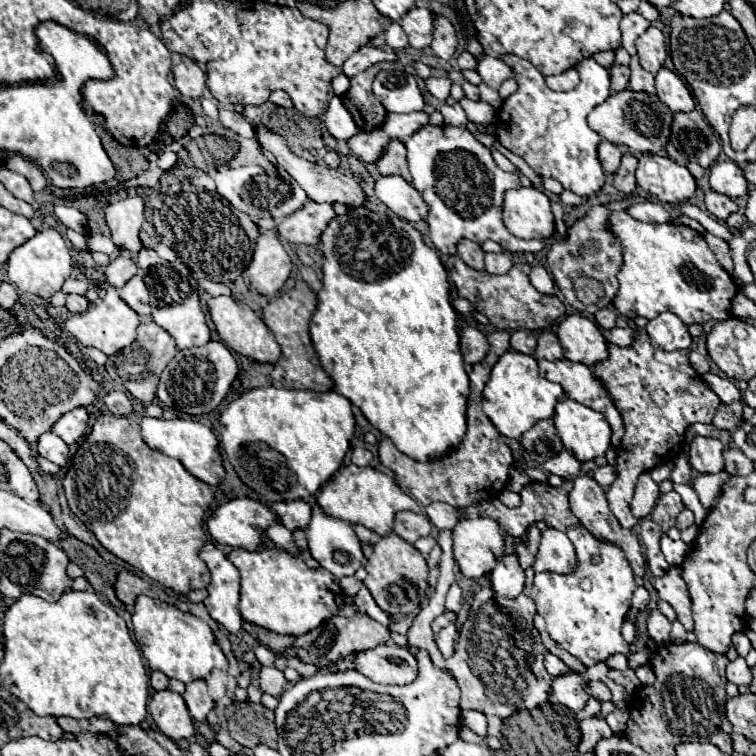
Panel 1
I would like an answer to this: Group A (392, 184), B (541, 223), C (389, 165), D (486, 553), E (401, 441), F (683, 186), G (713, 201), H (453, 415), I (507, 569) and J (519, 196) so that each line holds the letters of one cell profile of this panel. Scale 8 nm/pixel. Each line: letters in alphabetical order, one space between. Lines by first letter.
A
B J
C
D
E H
F
G
I

